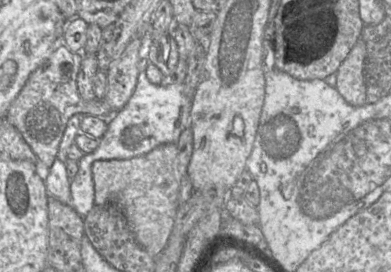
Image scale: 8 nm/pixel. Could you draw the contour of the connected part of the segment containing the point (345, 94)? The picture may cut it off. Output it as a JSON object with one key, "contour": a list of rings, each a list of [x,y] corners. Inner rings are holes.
{"contour":[[[359,38],[336,72],[336,89],[347,103],[354,107],[367,104],[364,80],[365,42]]]}

